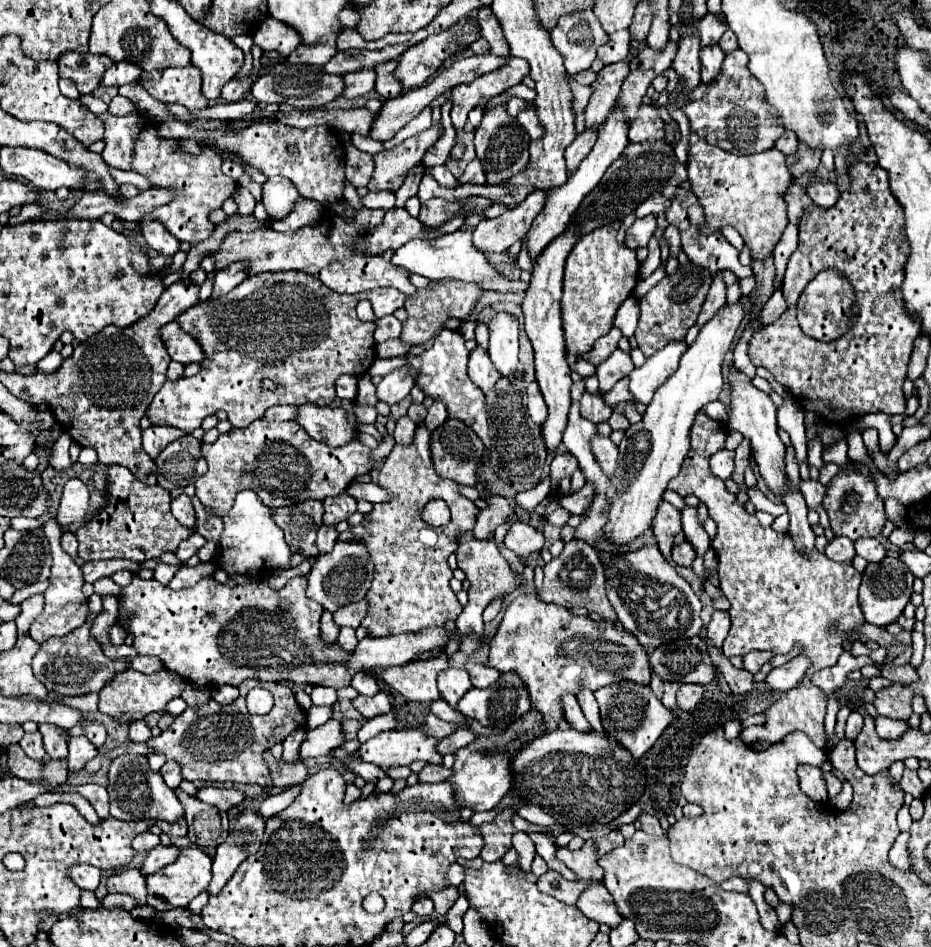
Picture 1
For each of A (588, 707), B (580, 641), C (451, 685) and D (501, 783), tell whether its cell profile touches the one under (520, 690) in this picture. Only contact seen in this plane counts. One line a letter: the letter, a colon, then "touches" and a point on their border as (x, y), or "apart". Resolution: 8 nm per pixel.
A: apart
B: touches (523, 681)
C: touches (463, 694)
D: touches (516, 720)

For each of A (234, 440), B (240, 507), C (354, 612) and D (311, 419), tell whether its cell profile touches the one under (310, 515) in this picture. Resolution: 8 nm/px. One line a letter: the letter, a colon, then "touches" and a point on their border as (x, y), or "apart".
A: touches (298, 503)
B: touches (282, 530)
C: apart
D: apart

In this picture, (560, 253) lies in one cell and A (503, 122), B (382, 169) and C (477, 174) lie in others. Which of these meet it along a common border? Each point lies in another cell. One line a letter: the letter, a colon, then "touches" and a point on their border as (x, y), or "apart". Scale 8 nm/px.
A: apart
B: apart
C: apart

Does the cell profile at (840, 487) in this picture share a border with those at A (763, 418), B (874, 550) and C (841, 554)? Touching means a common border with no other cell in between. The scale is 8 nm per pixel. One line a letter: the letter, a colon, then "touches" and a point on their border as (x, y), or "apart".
A: apart
B: touches (865, 536)
C: touches (846, 536)

